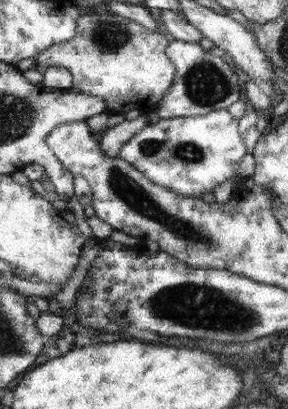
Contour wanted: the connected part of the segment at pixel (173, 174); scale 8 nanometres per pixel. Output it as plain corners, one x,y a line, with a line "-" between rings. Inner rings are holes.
227,109
200,116
160,119
135,134
120,151
119,157
143,172
155,184
172,189
180,196
213,193
216,186
238,178
239,164
248,154
247,144
239,131
239,120

